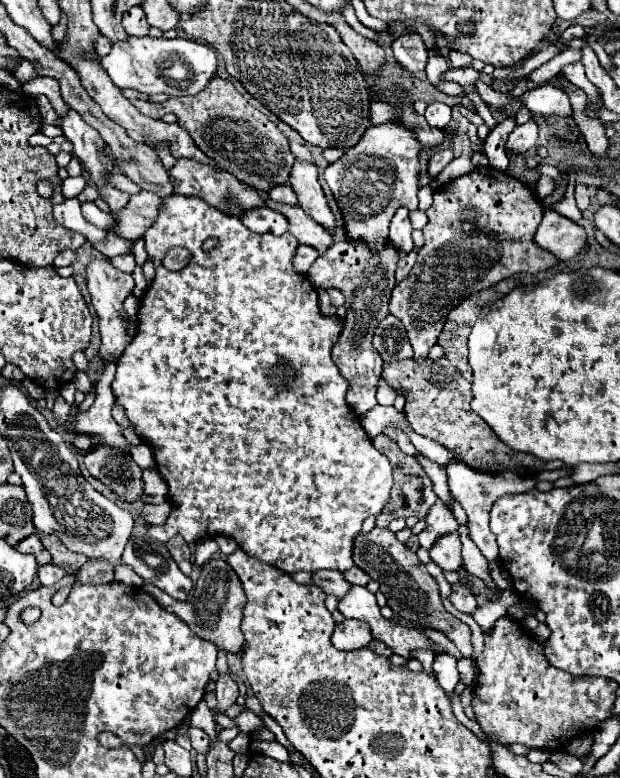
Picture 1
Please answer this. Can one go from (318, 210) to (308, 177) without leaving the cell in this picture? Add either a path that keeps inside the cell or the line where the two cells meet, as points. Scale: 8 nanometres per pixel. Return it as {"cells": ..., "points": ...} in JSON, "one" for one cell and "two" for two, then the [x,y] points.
{"cells":"one","points":[[314,193]]}

